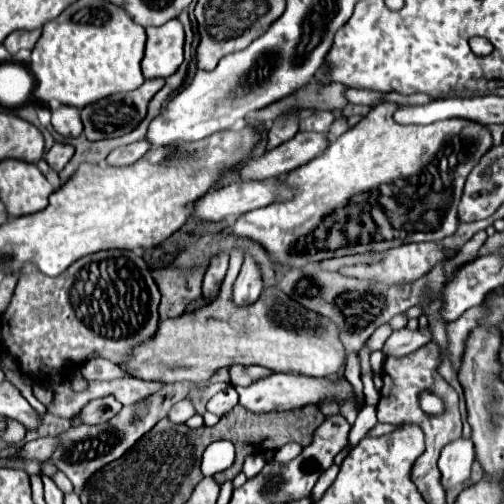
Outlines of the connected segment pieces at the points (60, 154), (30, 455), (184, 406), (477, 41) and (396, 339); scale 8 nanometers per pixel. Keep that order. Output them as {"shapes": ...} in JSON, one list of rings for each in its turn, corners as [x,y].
{"shapes":[[[[56,143],[56,145],[44,155],[44,159],[46,159],[46,163],[50,165],[50,169],[54,169],[54,171],[62,171],[64,165],[70,161],[72,155],[74,155],[74,149],[72,149],[70,145]]],[[[44,437],[44,439],[34,439],[30,443],[26,443],[24,451],[18,453],[20,457],[26,459],[38,459],[38,461],[46,461],[50,459],[50,455],[54,453],[54,449],[58,447],[58,437]]],[[[182,399],[182,401],[178,401],[178,403],[172,407],[168,419],[170,419],[172,423],[186,423],[194,413],[196,413],[196,409],[194,409],[192,401],[190,401],[190,399]]],[[[473,37],[469,40],[469,46],[472,52],[478,56],[485,56],[493,51],[492,44],[483,37]]],[[[402,327],[398,331],[394,331],[386,345],[384,345],[384,355],[396,355],[396,357],[404,357],[420,347],[424,347],[428,341],[432,341],[432,329],[430,327],[424,327],[424,329],[416,329],[416,331],[410,331],[408,327]]]]}

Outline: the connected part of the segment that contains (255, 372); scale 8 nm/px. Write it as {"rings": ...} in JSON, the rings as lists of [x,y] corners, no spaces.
{"rings":[[[234,365],[234,367],[230,367],[230,379],[232,379],[234,387],[238,387],[238,385],[246,387],[246,385],[258,381],[258,379],[270,377],[270,373],[272,373],[270,369],[258,367],[258,365],[250,365],[250,367],[246,367],[246,365]]]}

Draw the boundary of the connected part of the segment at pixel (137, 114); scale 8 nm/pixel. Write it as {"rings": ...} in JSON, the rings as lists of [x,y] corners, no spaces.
{"rings":[[[148,79],[142,83],[142,87],[128,91],[128,93],[116,93],[110,95],[98,103],[92,103],[88,107],[84,107],[80,111],[82,115],[82,125],[84,125],[84,135],[90,141],[98,141],[98,139],[108,139],[108,137],[120,137],[130,133],[144,117],[146,117],[146,107],[150,103],[150,99],[164,87],[164,79]]]}

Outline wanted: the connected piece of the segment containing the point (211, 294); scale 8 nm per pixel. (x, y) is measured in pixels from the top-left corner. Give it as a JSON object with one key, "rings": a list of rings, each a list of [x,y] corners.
{"rings":[[[220,251],[212,257],[206,273],[204,273],[204,279],[202,279],[202,293],[208,295],[210,301],[216,299],[218,295],[218,289],[224,281],[224,275],[226,275],[226,269],[228,269],[228,253],[226,251]]]}

